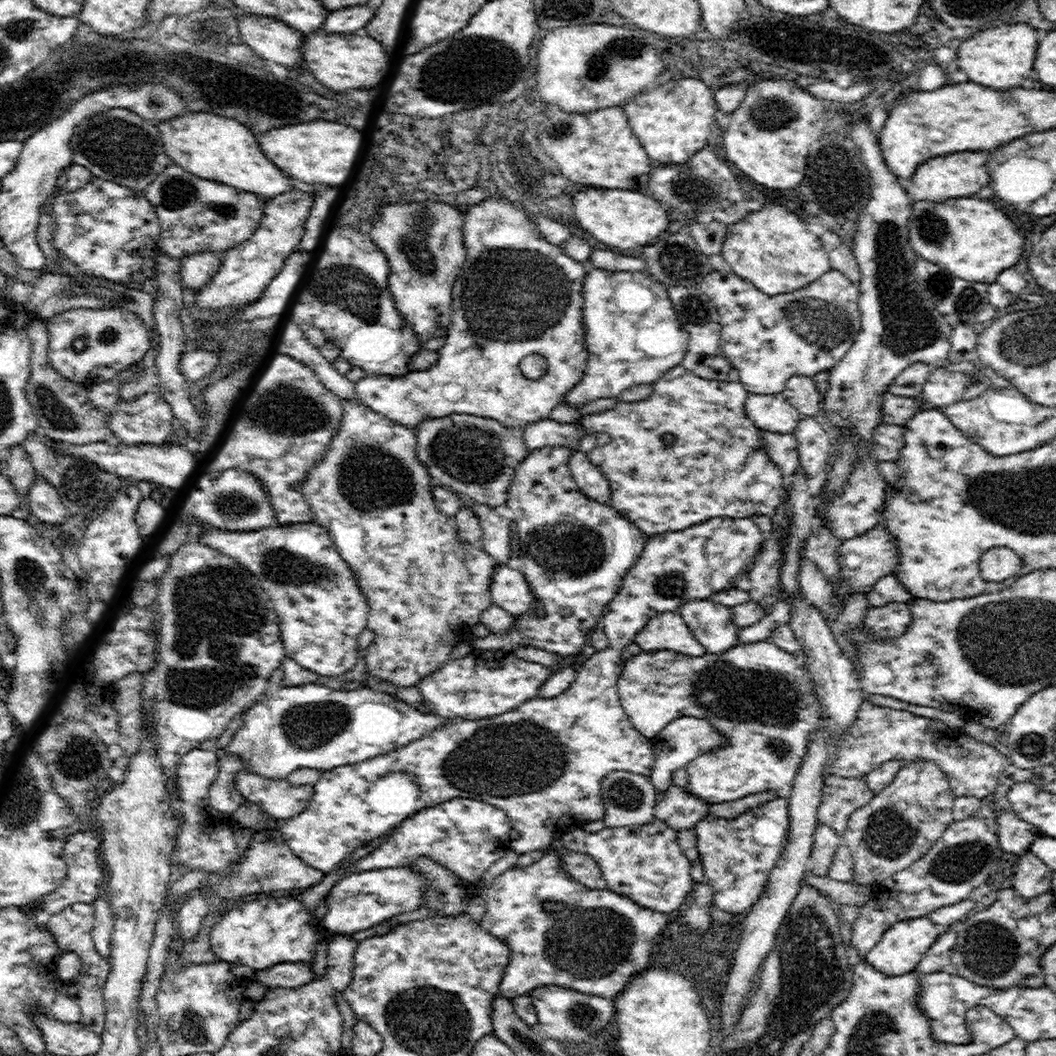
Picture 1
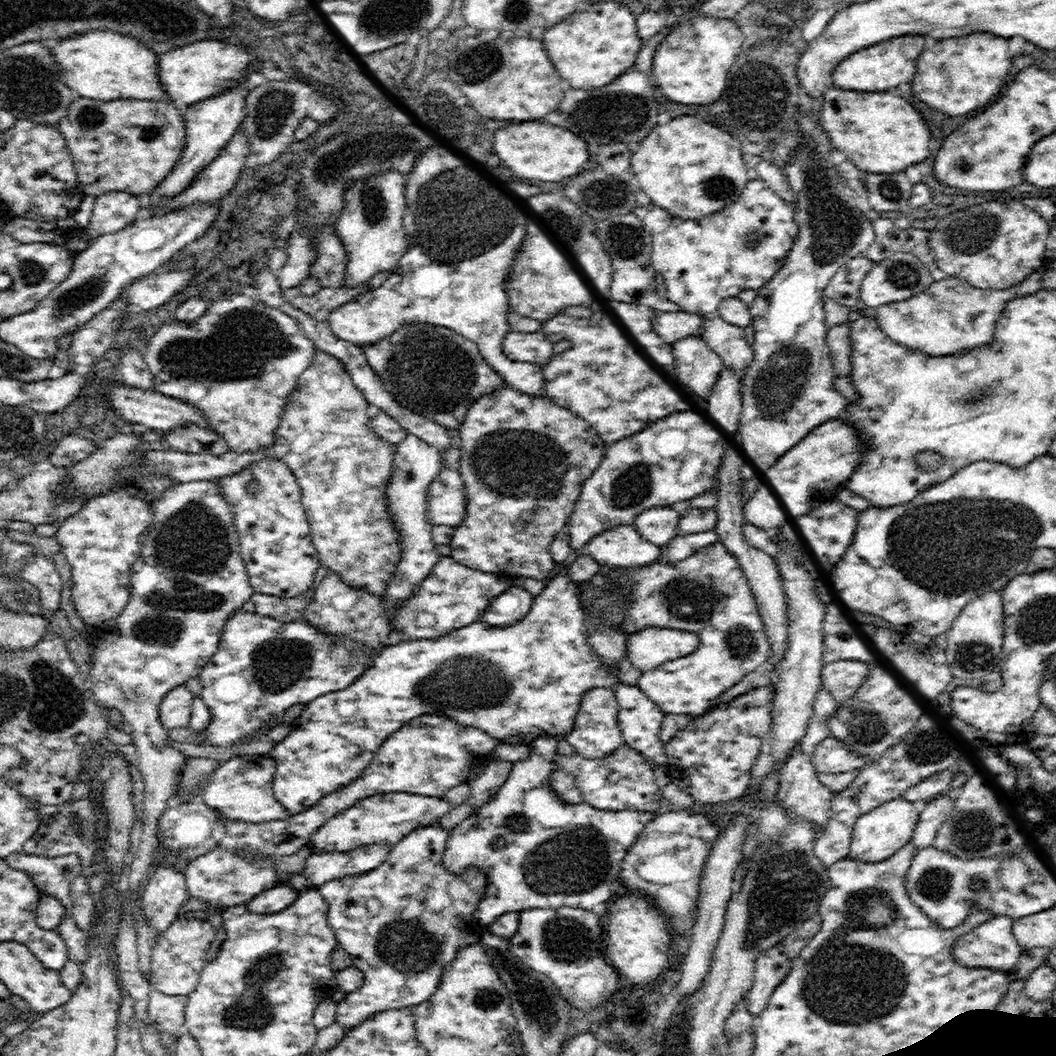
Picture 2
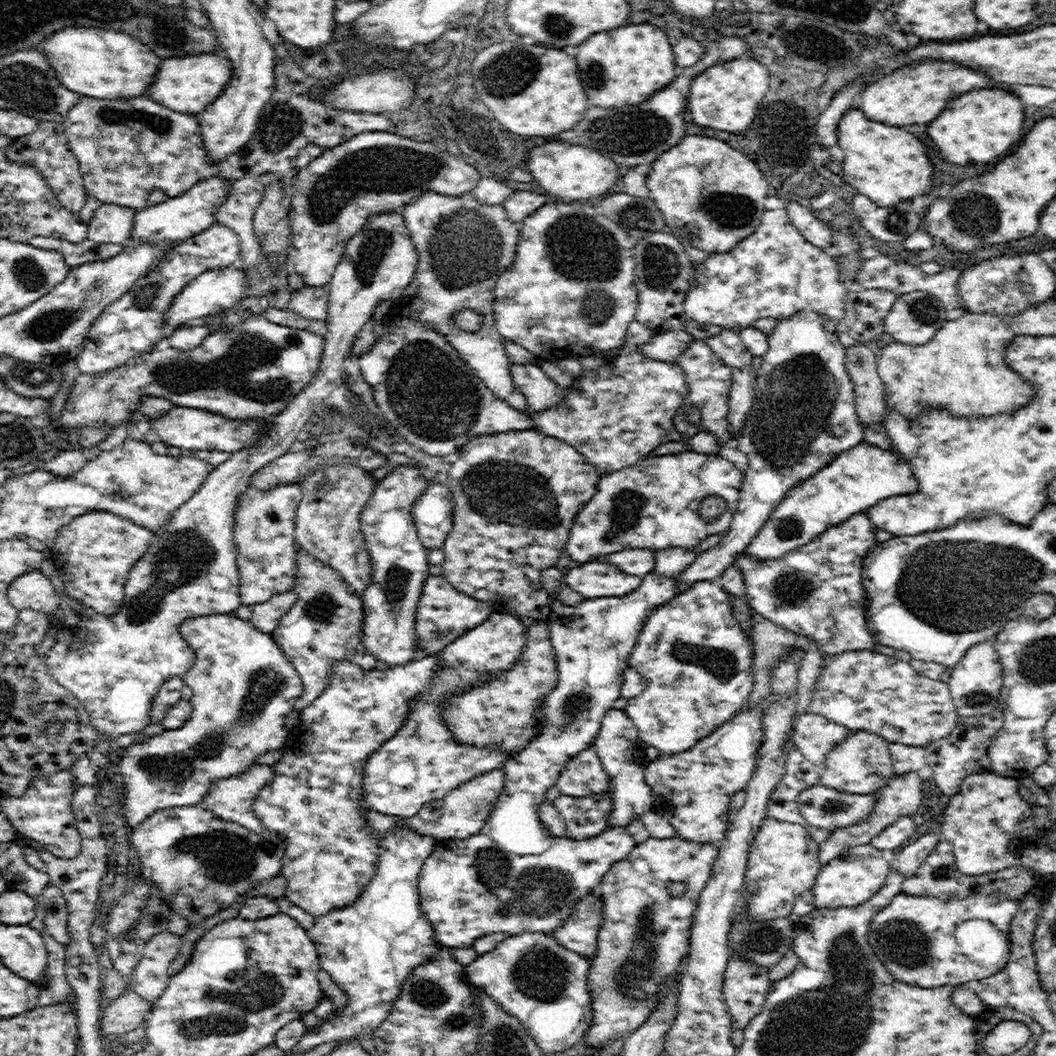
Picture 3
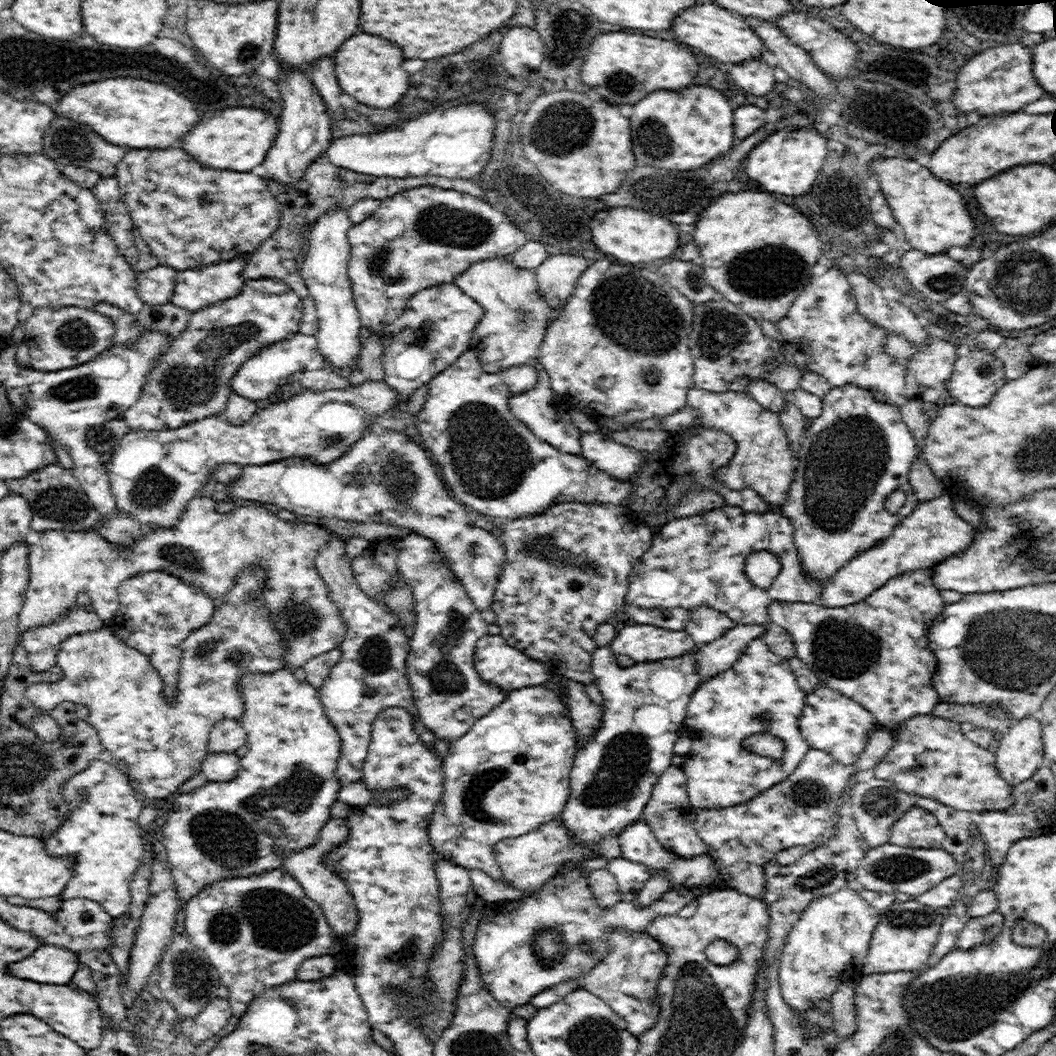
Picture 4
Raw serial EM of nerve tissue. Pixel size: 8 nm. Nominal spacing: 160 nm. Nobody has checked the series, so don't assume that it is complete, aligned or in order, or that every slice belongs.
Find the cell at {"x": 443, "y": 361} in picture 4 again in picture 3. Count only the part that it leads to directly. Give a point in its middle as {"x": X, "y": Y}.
{"x": 115, "y": 665}

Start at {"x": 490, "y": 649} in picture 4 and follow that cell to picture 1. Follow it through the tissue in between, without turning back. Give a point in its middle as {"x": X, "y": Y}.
{"x": 487, "y": 683}

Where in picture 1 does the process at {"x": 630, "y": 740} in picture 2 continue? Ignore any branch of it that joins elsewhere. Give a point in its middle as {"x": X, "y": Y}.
{"x": 681, "y": 811}

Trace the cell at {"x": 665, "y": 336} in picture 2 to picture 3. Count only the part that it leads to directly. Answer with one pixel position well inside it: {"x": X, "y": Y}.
{"x": 668, "y": 347}

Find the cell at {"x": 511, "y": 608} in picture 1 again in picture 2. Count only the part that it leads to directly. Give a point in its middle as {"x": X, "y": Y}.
{"x": 446, "y": 505}

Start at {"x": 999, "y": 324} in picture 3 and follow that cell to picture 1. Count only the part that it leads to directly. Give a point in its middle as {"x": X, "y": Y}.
{"x": 1003, "y": 421}

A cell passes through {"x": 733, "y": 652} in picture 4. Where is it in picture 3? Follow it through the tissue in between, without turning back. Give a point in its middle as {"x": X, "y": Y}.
{"x": 804, "y": 389}

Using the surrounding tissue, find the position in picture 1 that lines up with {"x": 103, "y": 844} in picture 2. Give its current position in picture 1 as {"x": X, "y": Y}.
{"x": 125, "y": 898}

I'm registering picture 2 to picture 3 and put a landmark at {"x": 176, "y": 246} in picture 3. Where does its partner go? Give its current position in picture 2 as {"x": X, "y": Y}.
{"x": 169, "y": 235}

